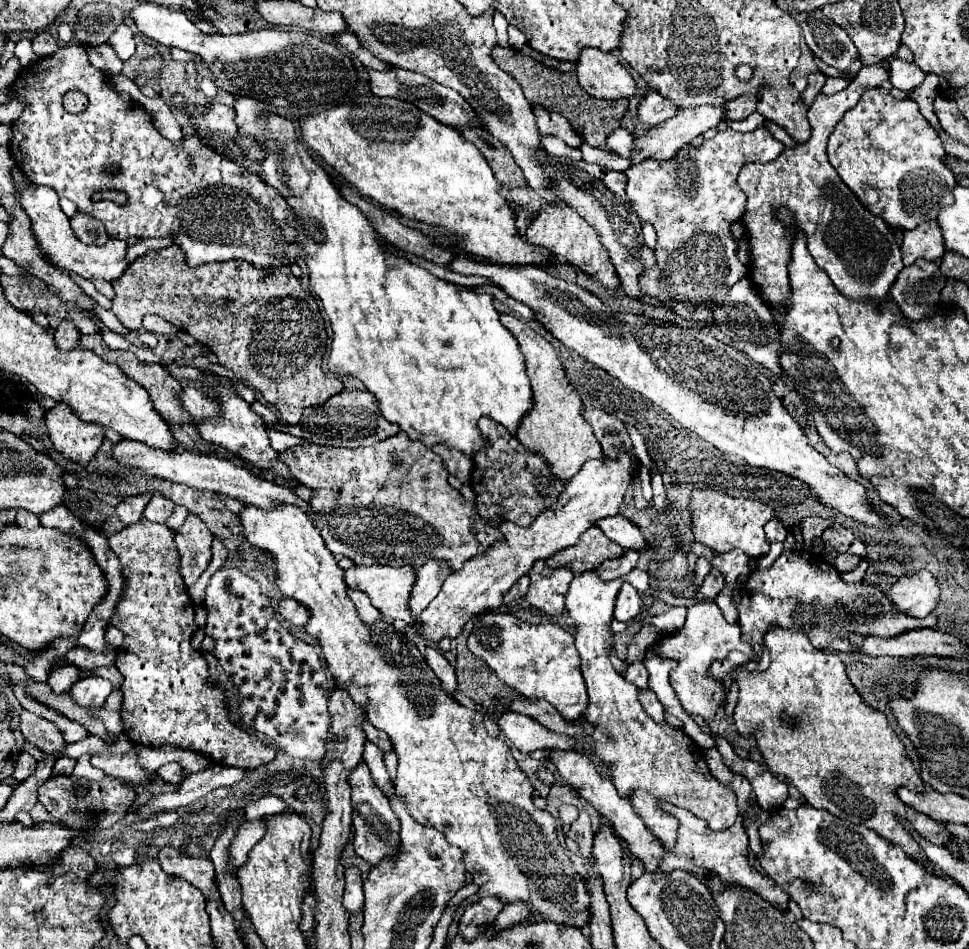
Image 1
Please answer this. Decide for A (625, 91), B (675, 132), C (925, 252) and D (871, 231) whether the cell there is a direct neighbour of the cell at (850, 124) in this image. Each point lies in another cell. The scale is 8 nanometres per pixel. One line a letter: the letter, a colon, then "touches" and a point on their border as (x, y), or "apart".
A: apart
B: apart
C: touches (920, 223)
D: touches (837, 172)

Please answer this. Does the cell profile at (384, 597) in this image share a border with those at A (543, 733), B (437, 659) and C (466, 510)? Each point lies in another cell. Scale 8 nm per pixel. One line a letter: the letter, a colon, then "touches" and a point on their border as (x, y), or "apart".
A: apart
B: apart
C: touches (388, 564)

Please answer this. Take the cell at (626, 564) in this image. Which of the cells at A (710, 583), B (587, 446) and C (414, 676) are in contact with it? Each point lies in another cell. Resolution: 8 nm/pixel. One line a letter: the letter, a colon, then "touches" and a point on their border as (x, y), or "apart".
A: apart
B: apart
C: apart

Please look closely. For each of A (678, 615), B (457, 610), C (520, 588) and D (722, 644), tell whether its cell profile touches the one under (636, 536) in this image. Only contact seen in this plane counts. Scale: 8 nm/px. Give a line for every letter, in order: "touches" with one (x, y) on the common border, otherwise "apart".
A: apart
B: touches (605, 517)
C: apart
D: apart

